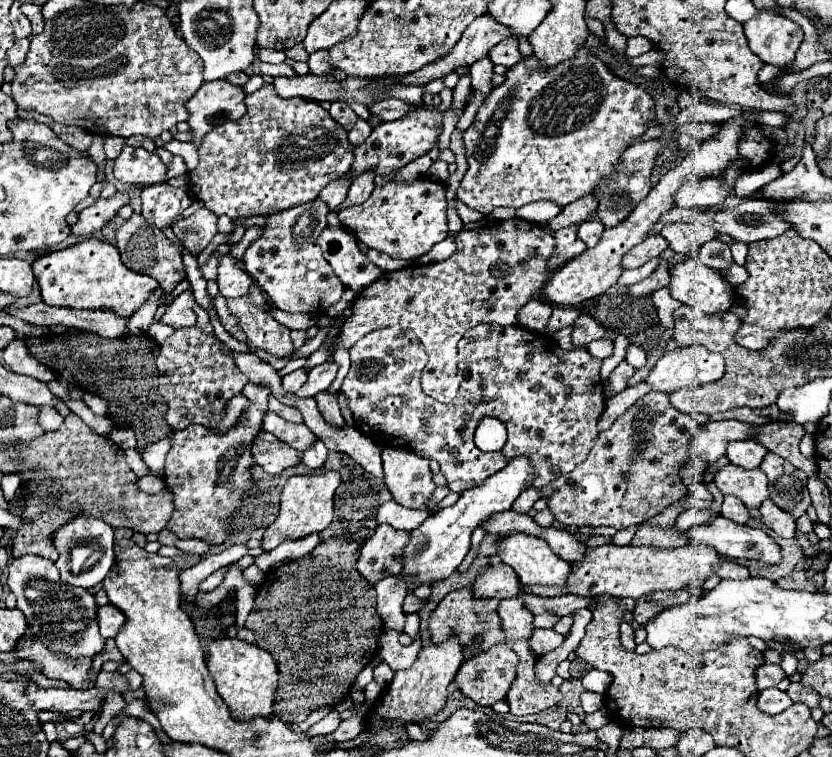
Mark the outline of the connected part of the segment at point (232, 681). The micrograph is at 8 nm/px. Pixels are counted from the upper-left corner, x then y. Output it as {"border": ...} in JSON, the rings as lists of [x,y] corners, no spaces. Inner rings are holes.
{"border":[[[226,636],[220,640],[210,640],[206,666],[208,666],[210,676],[214,678],[218,694],[228,704],[228,710],[234,718],[250,720],[254,716],[272,714],[278,668],[276,668],[274,658],[266,650],[258,648],[256,644],[248,644],[246,640],[240,640],[240,638]]]}

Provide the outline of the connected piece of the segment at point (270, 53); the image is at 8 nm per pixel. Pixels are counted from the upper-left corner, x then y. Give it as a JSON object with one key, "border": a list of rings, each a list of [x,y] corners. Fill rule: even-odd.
{"border":[[[258,50],[258,58],[262,62],[270,62],[270,64],[282,64],[286,60],[286,54],[282,50]]]}

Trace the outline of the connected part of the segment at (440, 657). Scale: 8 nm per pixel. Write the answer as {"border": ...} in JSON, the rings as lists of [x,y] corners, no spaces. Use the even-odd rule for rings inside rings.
{"border":[[[458,634],[448,636],[440,644],[422,646],[422,650],[416,656],[416,662],[406,670],[398,670],[392,684],[380,696],[378,706],[370,708],[370,714],[366,716],[370,720],[370,724],[380,728],[382,720],[396,720],[396,718],[402,722],[418,722],[422,718],[428,718],[428,716],[434,716],[436,712],[440,712],[446,704],[446,696],[448,696],[446,688],[454,680],[454,674],[464,660],[462,650],[464,648],[460,644]]]}

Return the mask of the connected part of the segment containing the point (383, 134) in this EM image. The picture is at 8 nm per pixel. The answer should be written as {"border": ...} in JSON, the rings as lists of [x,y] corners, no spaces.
{"border":[[[422,106],[412,108],[400,120],[380,122],[376,128],[372,128],[372,134],[362,144],[356,146],[352,172],[360,174],[360,172],[372,168],[372,170],[376,170],[376,174],[390,174],[392,170],[398,170],[398,168],[406,166],[408,162],[424,156],[438,140],[440,128],[442,128],[442,114],[426,110]]]}

